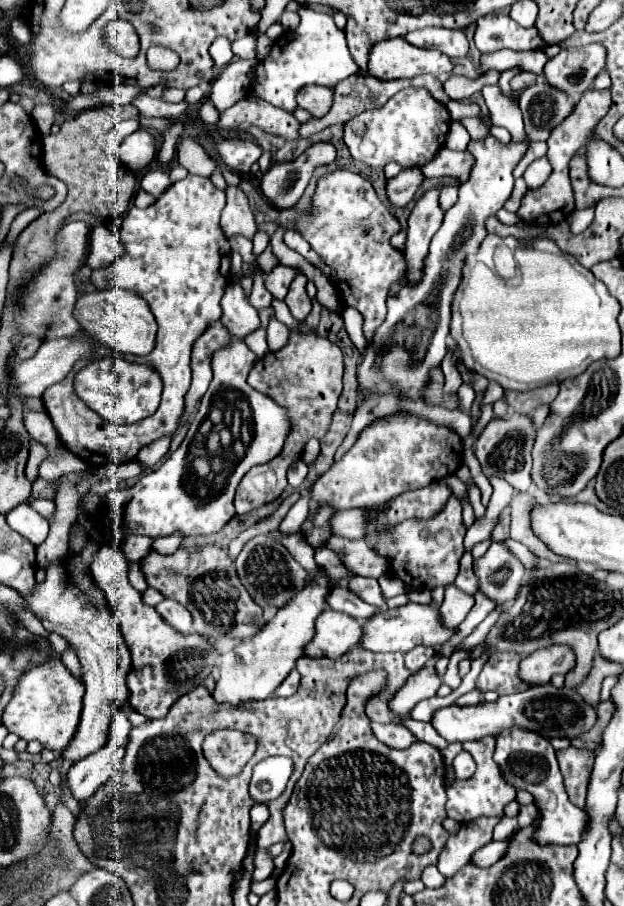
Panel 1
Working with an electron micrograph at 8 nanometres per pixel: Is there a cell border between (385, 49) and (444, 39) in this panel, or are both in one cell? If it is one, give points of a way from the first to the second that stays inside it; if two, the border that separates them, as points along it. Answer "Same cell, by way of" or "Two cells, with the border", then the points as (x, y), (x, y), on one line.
Two cells, with the border (403, 37), (406, 42), (413, 44), (415, 47), (439, 50), (454, 62)

